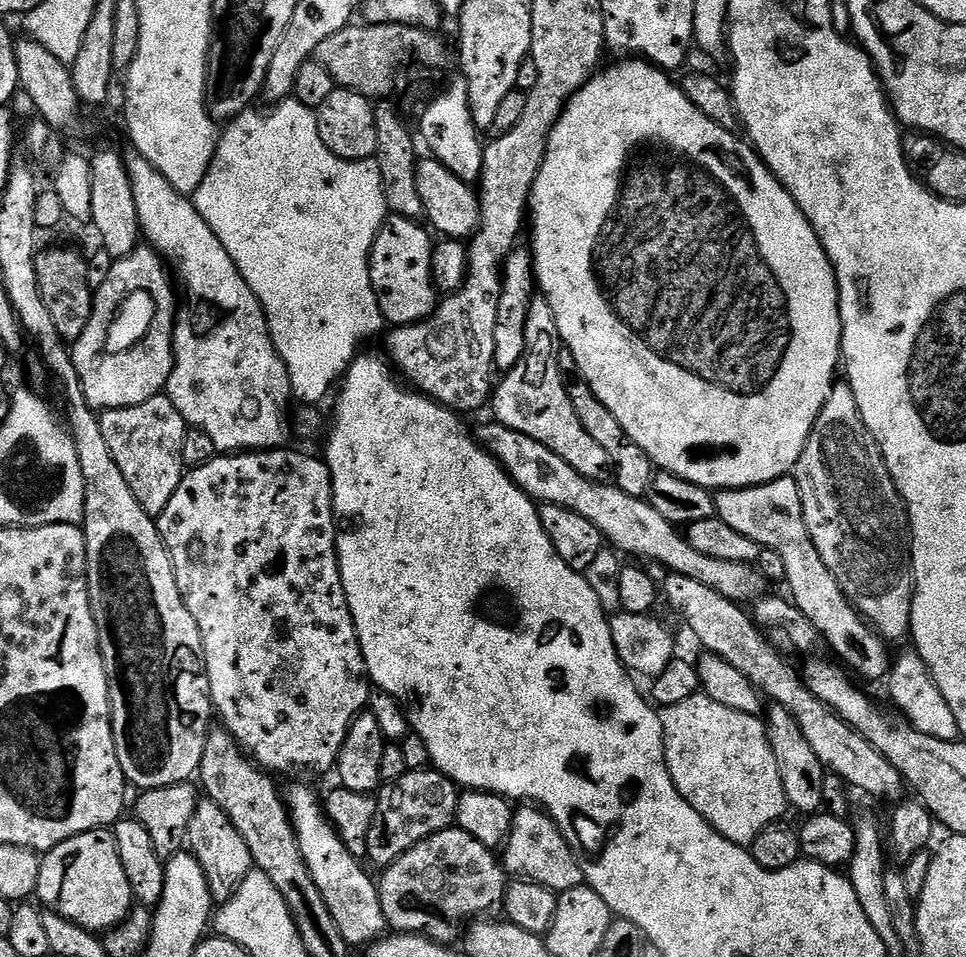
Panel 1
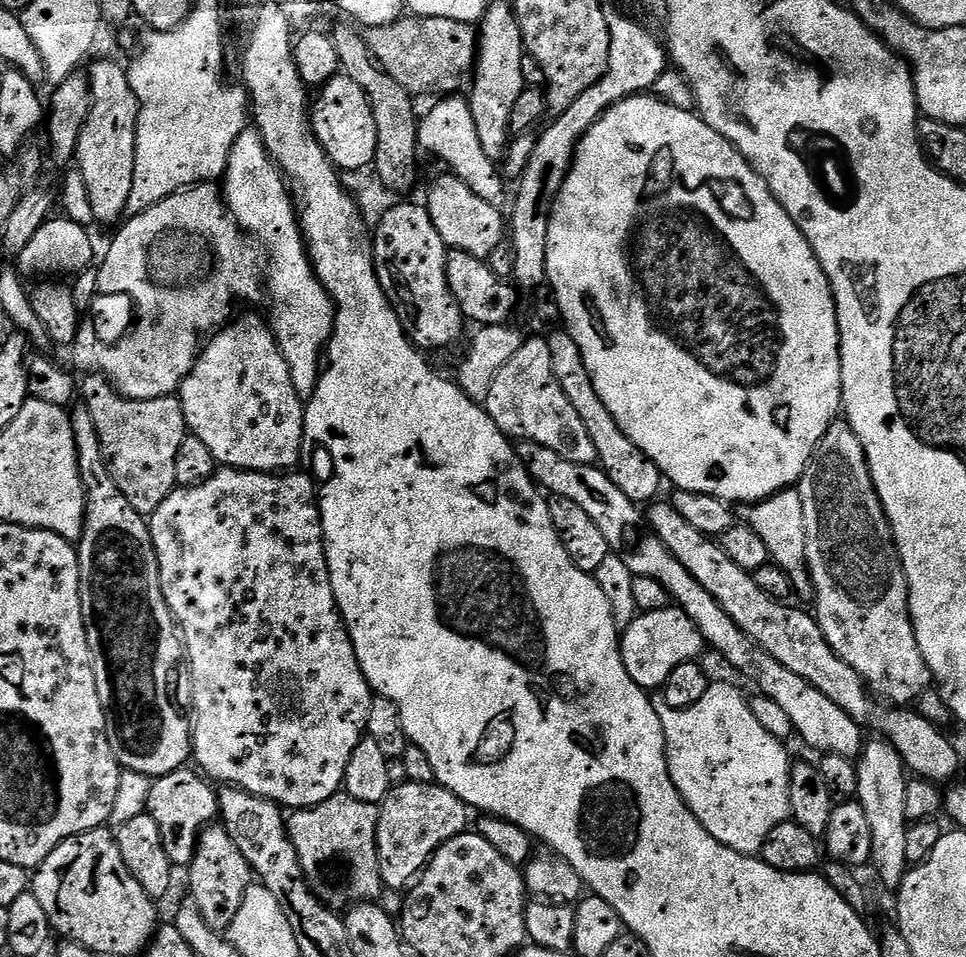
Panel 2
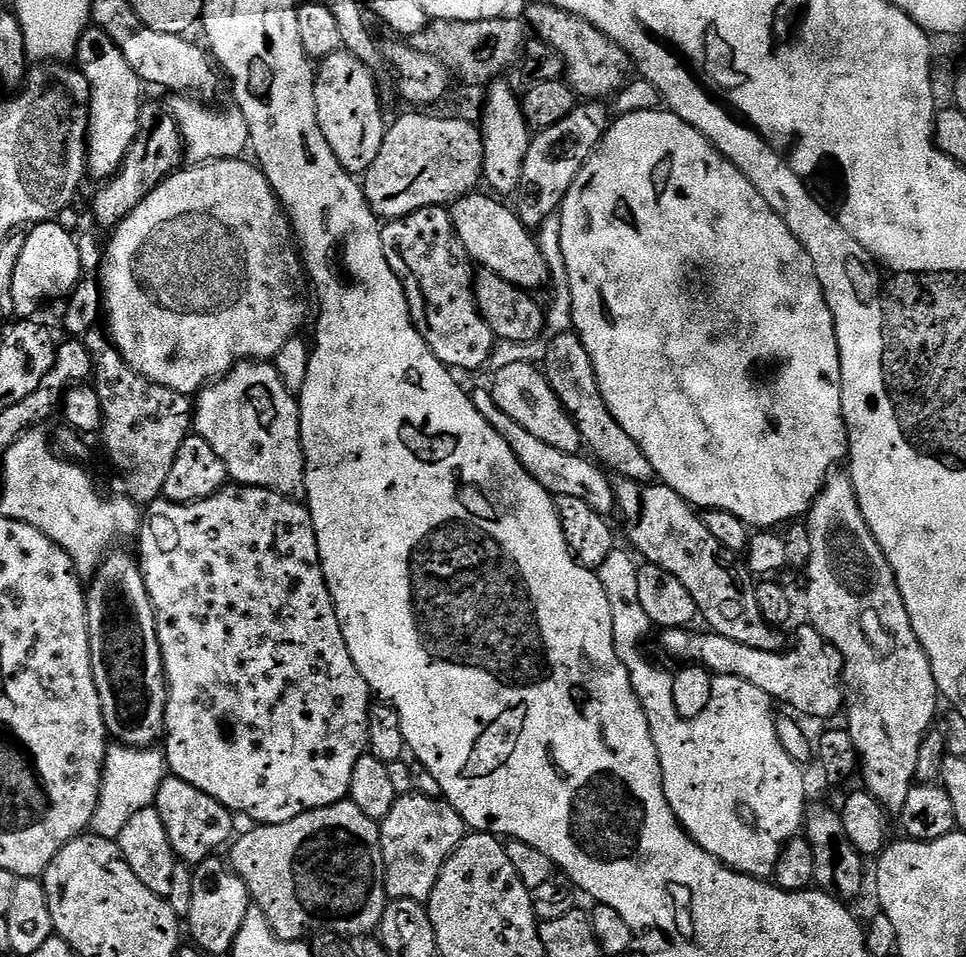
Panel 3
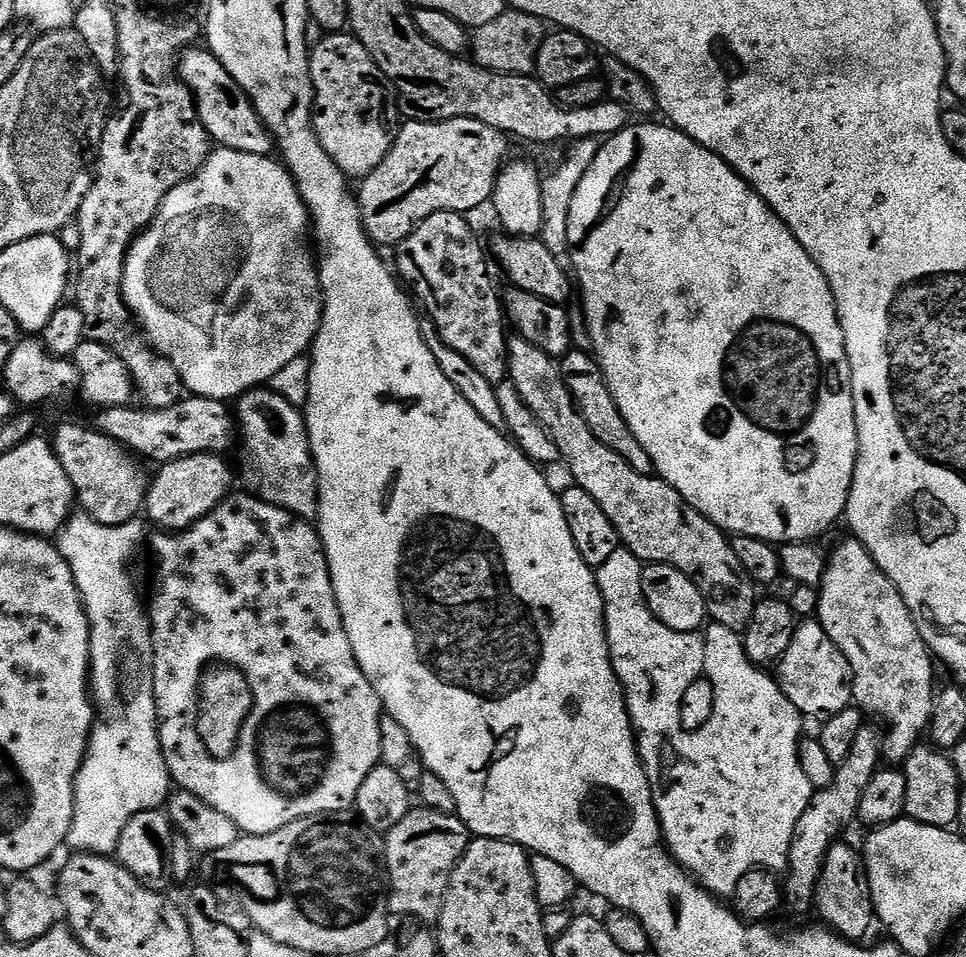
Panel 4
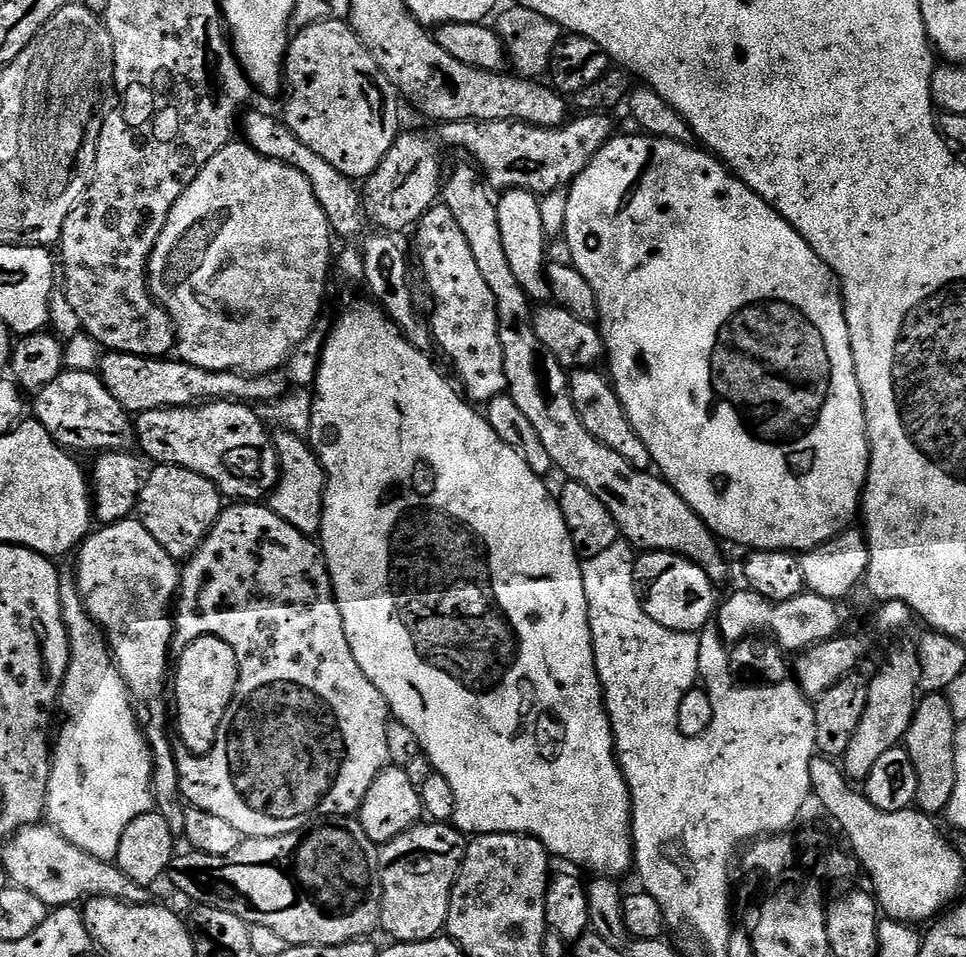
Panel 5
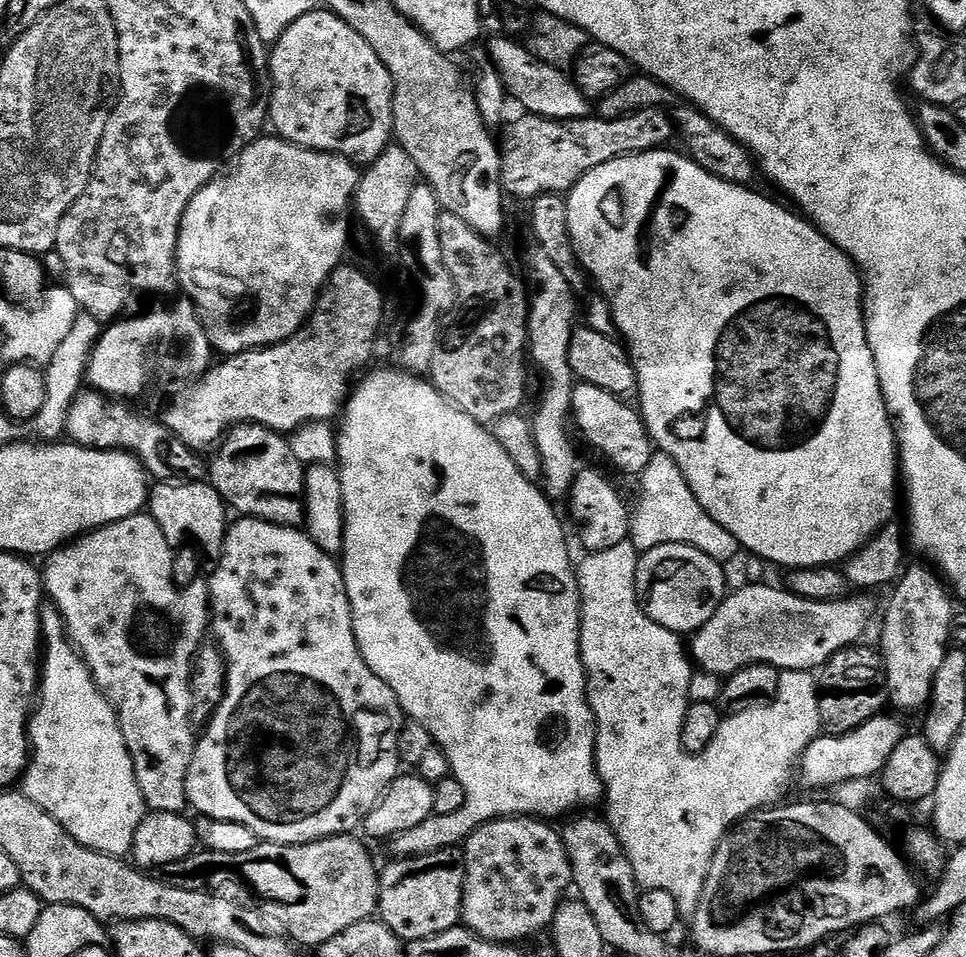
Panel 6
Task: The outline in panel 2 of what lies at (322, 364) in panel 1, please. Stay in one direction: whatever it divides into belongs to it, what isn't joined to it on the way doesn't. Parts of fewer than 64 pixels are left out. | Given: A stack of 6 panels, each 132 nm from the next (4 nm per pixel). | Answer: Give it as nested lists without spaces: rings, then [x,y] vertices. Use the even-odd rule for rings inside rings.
[[[246,126],[242,134],[238,134],[222,177],[222,191],[232,219],[249,237],[260,239],[268,251],[266,300],[268,296],[272,303],[270,327],[286,358],[286,366],[290,366],[294,390],[298,390],[301,400],[306,402],[320,380],[322,357],[332,339],[332,327],[336,321],[336,306],[312,268],[293,197],[255,127]]]

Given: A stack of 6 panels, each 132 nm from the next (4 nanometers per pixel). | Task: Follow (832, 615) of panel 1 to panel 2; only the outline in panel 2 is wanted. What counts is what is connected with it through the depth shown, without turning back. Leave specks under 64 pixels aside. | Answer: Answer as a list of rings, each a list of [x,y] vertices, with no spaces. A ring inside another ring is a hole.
[[[785,490],[741,507],[739,519],[749,524],[762,538],[768,551],[768,559],[777,564],[787,574],[797,597],[813,595],[812,577],[808,575],[808,555],[806,554],[806,514],[802,514],[802,498],[799,491]]]

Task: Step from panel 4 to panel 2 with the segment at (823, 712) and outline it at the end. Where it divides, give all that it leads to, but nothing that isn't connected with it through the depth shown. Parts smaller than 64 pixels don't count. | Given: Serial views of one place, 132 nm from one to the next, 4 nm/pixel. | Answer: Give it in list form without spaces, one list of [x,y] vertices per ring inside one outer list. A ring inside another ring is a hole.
[[[680,608],[639,613],[621,633],[620,653],[630,678],[645,690],[661,689],[675,667],[693,663],[700,658],[706,645],[701,632]]]

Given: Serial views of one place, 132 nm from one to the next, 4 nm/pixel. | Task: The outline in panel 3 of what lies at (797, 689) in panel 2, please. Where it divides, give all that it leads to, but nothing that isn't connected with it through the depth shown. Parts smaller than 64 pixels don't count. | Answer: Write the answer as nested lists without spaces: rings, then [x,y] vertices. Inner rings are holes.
[[[487,387],[480,388],[477,392],[473,391],[471,397],[478,414],[482,414],[482,418],[486,418],[490,426],[494,426],[494,430],[506,442],[506,446],[514,450],[526,474],[530,474],[530,478],[534,478],[534,482],[538,482],[538,486],[546,489],[553,498],[558,496],[579,498],[580,501],[587,502],[591,508],[607,517],[611,517],[617,511],[616,489],[613,481],[609,473],[595,459],[584,454],[566,454],[562,450],[554,450],[554,446],[534,438],[534,434],[527,432],[519,422],[514,422],[514,418],[509,418],[498,407],[498,402],[494,402],[492,393]]]

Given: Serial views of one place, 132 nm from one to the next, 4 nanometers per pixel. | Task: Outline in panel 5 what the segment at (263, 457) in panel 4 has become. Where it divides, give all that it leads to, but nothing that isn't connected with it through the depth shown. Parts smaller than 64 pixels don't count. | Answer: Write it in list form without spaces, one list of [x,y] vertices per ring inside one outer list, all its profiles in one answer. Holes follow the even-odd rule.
[[[280,430],[275,433],[274,439],[281,477],[270,497],[271,510],[278,514],[278,518],[290,522],[294,530],[302,530],[302,534],[313,538],[319,537],[324,514],[324,487],[328,481],[324,476],[324,468],[311,443],[297,433]]]

